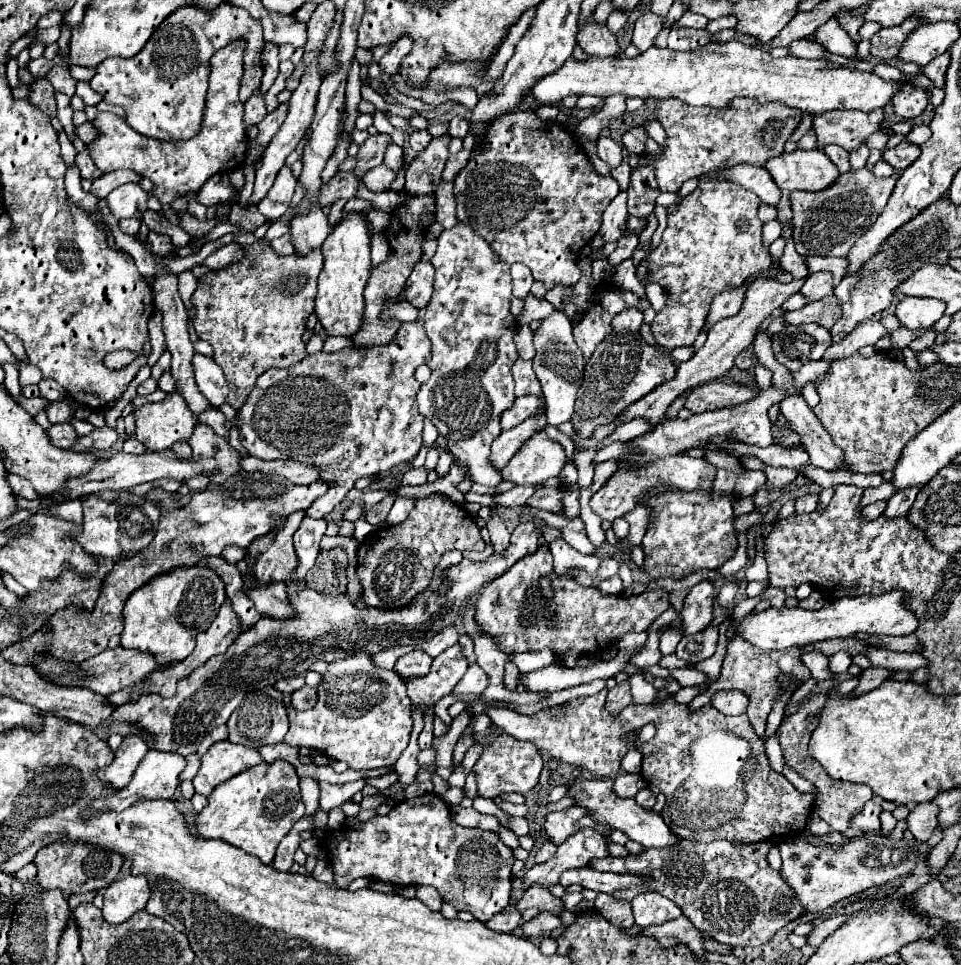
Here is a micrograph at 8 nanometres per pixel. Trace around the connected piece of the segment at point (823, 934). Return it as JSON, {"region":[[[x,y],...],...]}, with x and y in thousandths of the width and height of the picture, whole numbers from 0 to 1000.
{"region":[[[873,948],[873,950],[865,950],[861,954],[850,956],[846,961],[846,965],[840,969],[840,979],[844,979],[844,981],[850,983],[867,965],[871,965],[877,956],[881,956],[881,952],[883,952],[883,948]]]}

